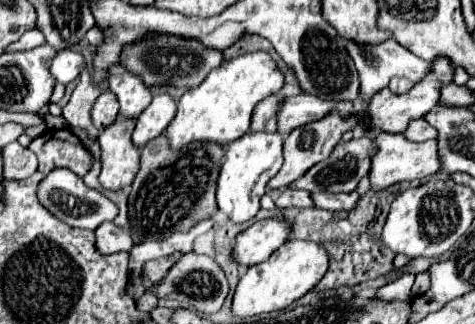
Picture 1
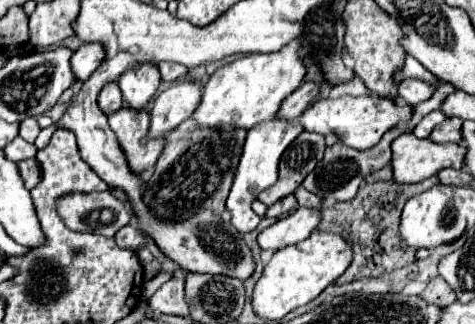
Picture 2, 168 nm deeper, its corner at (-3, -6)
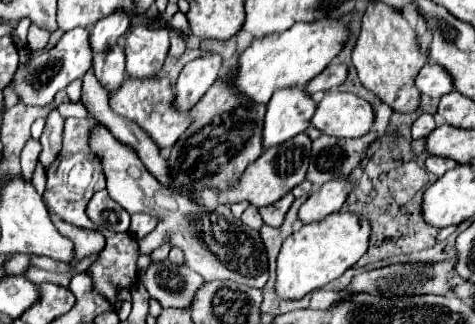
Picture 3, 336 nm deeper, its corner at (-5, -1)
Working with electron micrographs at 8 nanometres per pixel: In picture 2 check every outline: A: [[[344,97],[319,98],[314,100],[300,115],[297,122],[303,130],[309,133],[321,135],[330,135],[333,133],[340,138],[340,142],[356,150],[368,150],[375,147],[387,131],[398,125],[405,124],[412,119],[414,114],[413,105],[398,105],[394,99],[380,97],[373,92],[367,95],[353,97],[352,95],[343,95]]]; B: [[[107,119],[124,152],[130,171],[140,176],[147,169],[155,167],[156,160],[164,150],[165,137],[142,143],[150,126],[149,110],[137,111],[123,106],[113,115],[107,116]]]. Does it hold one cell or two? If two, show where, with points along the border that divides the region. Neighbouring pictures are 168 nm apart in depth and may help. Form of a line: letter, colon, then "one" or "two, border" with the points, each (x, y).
A: one
B: one

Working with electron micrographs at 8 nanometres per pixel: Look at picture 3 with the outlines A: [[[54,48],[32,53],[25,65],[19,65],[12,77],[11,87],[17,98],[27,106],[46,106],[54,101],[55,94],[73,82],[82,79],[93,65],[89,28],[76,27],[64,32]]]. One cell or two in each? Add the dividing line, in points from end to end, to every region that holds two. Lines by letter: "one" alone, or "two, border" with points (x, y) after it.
A: one

